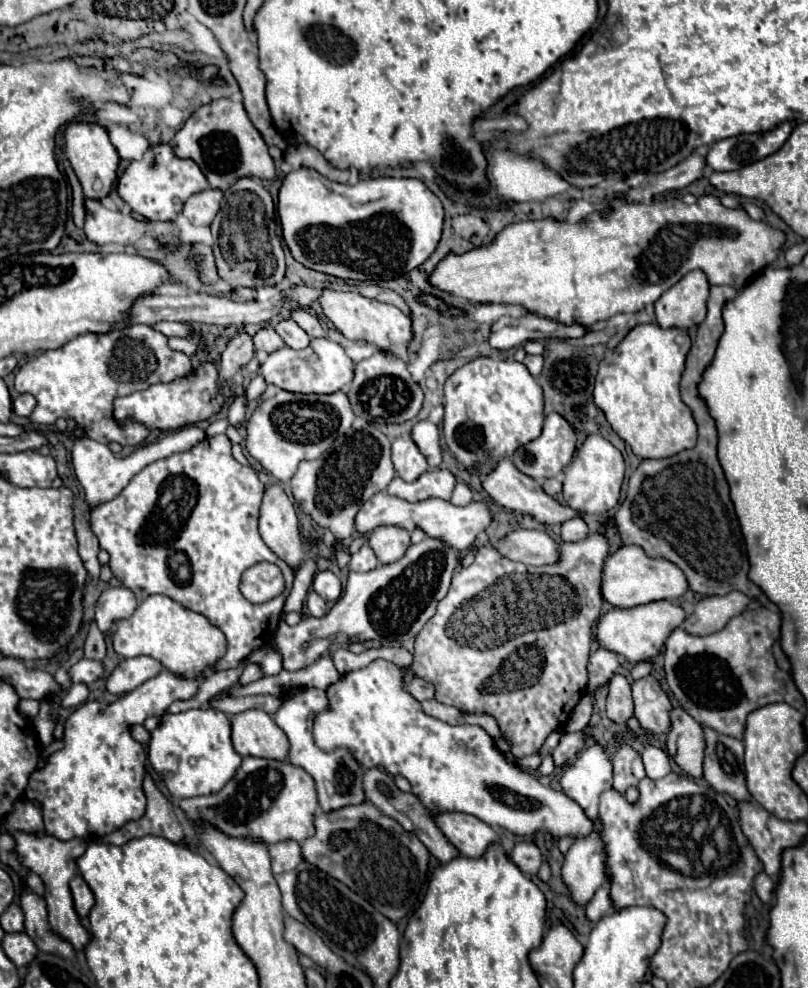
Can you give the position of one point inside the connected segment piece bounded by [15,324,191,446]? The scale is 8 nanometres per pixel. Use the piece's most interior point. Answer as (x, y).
(80, 380)

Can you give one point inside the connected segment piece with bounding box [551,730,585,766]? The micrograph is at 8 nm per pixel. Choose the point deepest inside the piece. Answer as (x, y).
(570, 744)

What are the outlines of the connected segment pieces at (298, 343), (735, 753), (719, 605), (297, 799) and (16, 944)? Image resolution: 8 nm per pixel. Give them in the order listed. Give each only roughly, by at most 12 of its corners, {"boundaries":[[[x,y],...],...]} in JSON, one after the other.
{"boundaries":[[[293,320],[275,324],[275,332],[295,350],[307,348],[309,336]],[[705,728],[703,778],[751,800],[743,742]],[[741,592],[697,602],[683,628],[695,636],[719,632],[749,598]],[[243,758],[217,794],[181,800],[193,826],[265,844],[313,836],[315,782]],[[25,932],[5,934],[1,942],[15,966],[25,968],[37,954]]]}

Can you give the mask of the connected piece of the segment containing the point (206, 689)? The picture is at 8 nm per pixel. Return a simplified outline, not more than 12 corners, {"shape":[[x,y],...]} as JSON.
{"shape":[[245,662],[231,670],[211,672],[191,700],[179,700],[167,708],[177,712],[199,708],[213,696],[237,684]]}

